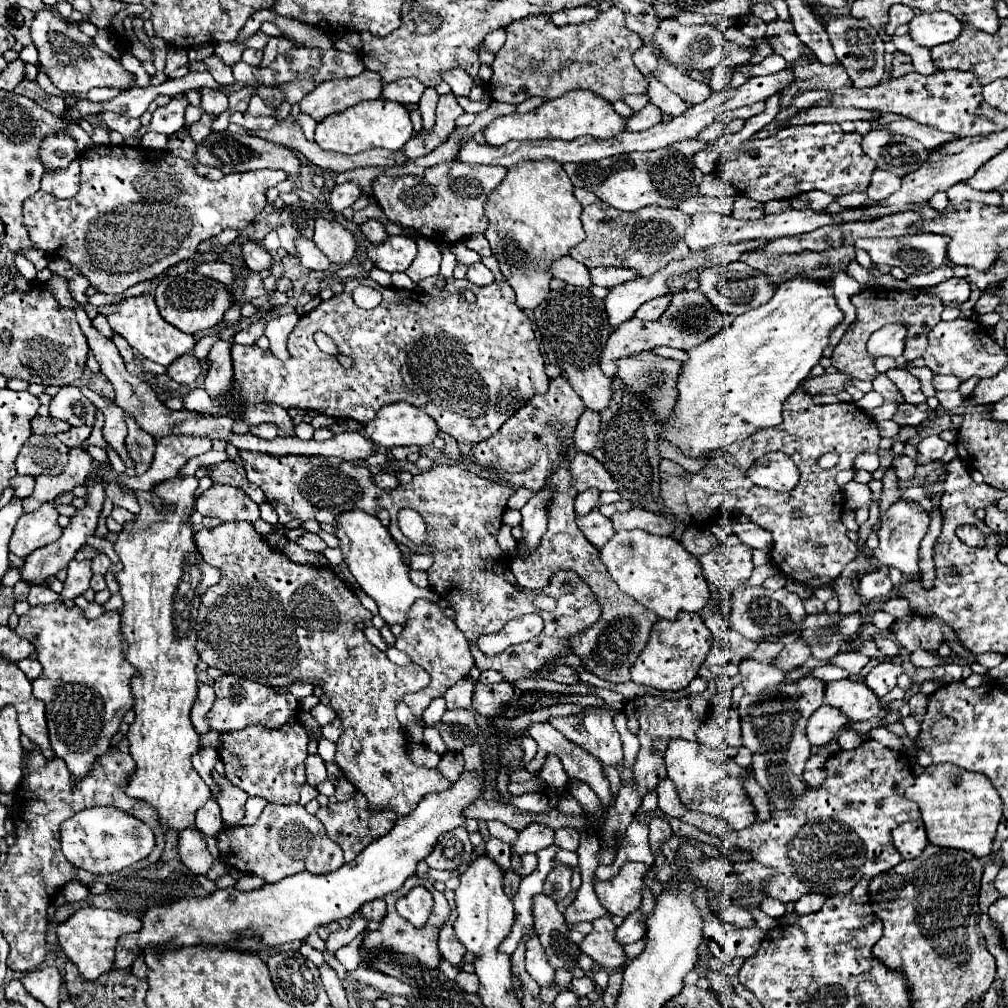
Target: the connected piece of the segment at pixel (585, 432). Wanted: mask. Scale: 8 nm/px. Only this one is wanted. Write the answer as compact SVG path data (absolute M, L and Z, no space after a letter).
M586 410L576 426L574 432L574 444L580 452L594 452L596 444L598 444L598 432L600 432L600 416L592 410Z

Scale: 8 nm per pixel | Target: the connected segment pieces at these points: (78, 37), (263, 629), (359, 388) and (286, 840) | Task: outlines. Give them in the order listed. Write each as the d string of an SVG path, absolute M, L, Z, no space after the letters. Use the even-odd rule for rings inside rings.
M40 10L34 16L30 34L32 34L32 42L38 48L38 64L46 70L52 84L62 92L86 94L92 88L128 90L136 82L136 76L132 72L124 70L124 66L116 58L102 52L90 36L80 32L76 24L66 24L64 20L60 20L48 10Z
M226 522L226 524L220 524L220 526L216 526L216 528L210 528L210 530L208 530L208 528L202 528L202 530L198 530L198 532L194 534L194 542L196 542L198 550L202 552L204 560L206 560L210 566L220 568L222 574L224 574L224 578L220 580L220 584L216 584L216 586L212 586L212 588L206 590L206 594L202 596L200 610L198 610L198 618L196 618L196 622L198 622L198 642L196 642L196 650L198 650L202 662L206 662L206 664L212 666L212 668L222 670L224 674L236 674L236 676L248 678L248 680L252 680L252 682L262 682L262 684L268 684L268 686L274 686L274 688L278 688L278 686L290 686L292 682L300 682L300 680L302 680L302 682L312 682L312 684L318 684L318 682L320 682L320 684L322 684L322 690L330 696L330 706L332 706L332 708L338 712L338 716L342 718L342 728L344 728L340 740L336 742L336 758L334 758L334 760L336 760L336 764L342 768L344 776L356 786L356 790L360 788L360 792L368 798L368 802L370 802L372 808L390 808L390 810L400 812L402 816L406 816L406 814L410 814L410 812L418 806L418 802L420 802L426 794L442 792L442 790L448 790L448 788L452 786L452 782L448 782L438 770L428 770L428 768L422 768L422 766L414 766L414 764L408 760L406 748L404 748L404 744L406 744L406 734L404 734L404 730L402 730L402 724L396 720L396 712L394 712L394 706L404 698L404 694L416 692L418 688L426 688L426 686L430 684L428 672L426 672L424 668L416 666L416 664L396 666L394 662L390 662L390 660L386 658L386 654L384 654L382 650L378 650L374 644L370 644L370 642L366 640L366 636L362 634L360 628L354 630L354 624L358 624L358 622L342 620L342 602L358 602L358 598L356 598L356 594L344 584L344 580L336 578L336 576L338 576L336 572L332 572L330 568L328 568L328 570L320 570L320 568L324 568L324 566L302 566L302 564L292 562L286 554L272 550L272 548L268 546L266 538L260 536L260 532L258 532L250 522Z
M352 278L344 284L344 292L342 294L336 294L334 298L326 300L326 302L320 302L310 314L304 314L300 316L298 324L294 326L294 330L290 332L288 336L288 352L290 352L290 358L286 362L280 362L278 358L272 356L270 350L260 350L256 344L252 346L242 346L242 344L234 344L232 346L232 364L234 364L234 390L232 390L232 402L234 404L278 404L282 408L302 408L302 410L316 410L320 414L326 414L326 416L332 416L332 418L338 418L338 420L346 420L346 418L352 418L360 424L366 424L370 420L374 420L376 412L386 406L386 404L392 404L392 402L408 402L420 410L424 410L428 416L432 416L438 424L438 428L442 432L446 432L448 436L452 436L458 444L478 444L486 438L490 438L520 406L524 406L534 394L538 392L546 392L548 390L548 376L544 372L544 358L538 350L538 344L536 344L536 338L534 338L534 332L532 332L532 326L530 326L530 320L528 316L514 304L514 292L510 288L508 282L494 282L494 284L488 284L488 286L482 286L482 288L472 288L474 290L474 296L476 296L476 302L466 302L462 296L460 296L460 290L466 290L468 288L468 280L456 280L456 278L450 278L448 280L448 288L444 288L444 296L442 298L434 298L434 296L428 296L420 290L398 290L398 288L382 288L378 286L374 280L370 278ZM356 286L372 286L374 290L378 290L382 294L382 302L374 308L374 310L362 310L354 300L352 300L352 290ZM316 332L324 332L328 334L338 352L344 354L344 356L350 356L354 358L354 368L352 370L344 370L338 362L336 362L336 356L330 356L330 354L324 354L316 342L314 342L314 334Z
M268 804L256 824L222 830L218 834L218 850L226 864L230 862L240 872L258 874L266 882L278 882L304 870L326 874L344 864L342 848L334 840L328 840L320 820L308 814L302 804Z

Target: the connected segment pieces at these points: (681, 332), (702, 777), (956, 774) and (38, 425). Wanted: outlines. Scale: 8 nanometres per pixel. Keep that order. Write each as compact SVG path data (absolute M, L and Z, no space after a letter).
M684 290L680 294L674 294L668 310L658 320L646 322L646 320L632 318L624 322L608 338L608 344L602 352L602 362L600 362L602 372L612 378L616 374L616 366L614 366L616 358L638 354L642 350L654 350L656 346L672 346L680 350L690 350L692 348L692 310L706 310L706 308L692 308L692 290Z
M674 738L664 756L668 778L674 782L680 802L694 812L702 812L708 816L720 816L728 820L734 830L748 828L756 820L756 808L748 798L744 788L744 780L752 776L750 768L744 768L734 762L734 758L722 758L710 746L688 742L682 738Z
M930 764L904 796L918 804L926 826L928 842L944 848L958 848L984 858L992 852L996 826L1002 818L1002 800L992 782L978 772L966 772L952 764Z
M36 416L36 420L32 420L32 432L34 434L58 434L58 432L66 432L72 426L64 420L56 420L50 416Z

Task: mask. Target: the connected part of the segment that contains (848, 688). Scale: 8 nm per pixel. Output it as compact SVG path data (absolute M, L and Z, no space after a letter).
M838 680L830 682L824 692L824 704L838 708L848 716L848 720L864 722L874 718L878 712L896 712L902 704L900 702L882 702L872 690L866 688L864 682L852 680Z

